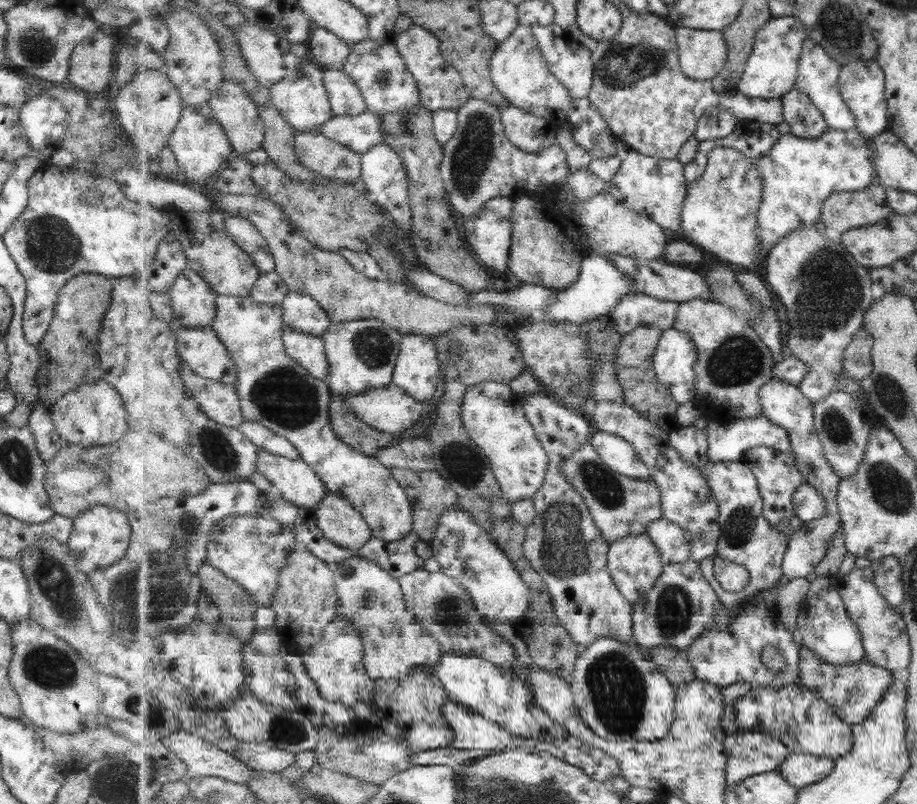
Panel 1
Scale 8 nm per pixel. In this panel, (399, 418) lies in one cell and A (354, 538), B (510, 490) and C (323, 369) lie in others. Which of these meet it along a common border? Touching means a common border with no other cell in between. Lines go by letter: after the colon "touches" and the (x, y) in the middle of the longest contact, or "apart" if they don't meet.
A: apart
B: apart
C: apart

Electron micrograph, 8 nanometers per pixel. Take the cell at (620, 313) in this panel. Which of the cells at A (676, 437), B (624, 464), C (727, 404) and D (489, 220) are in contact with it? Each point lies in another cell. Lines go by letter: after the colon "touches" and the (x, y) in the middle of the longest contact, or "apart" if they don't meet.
A: apart
B: apart
C: touches (676, 315)
D: apart

